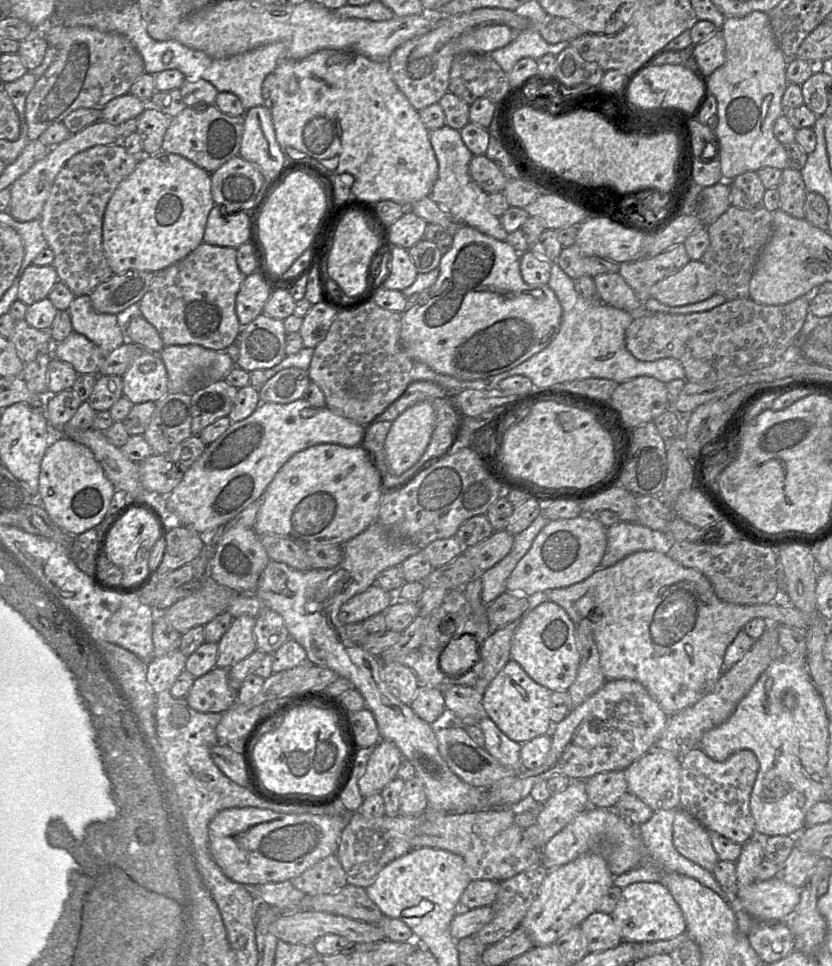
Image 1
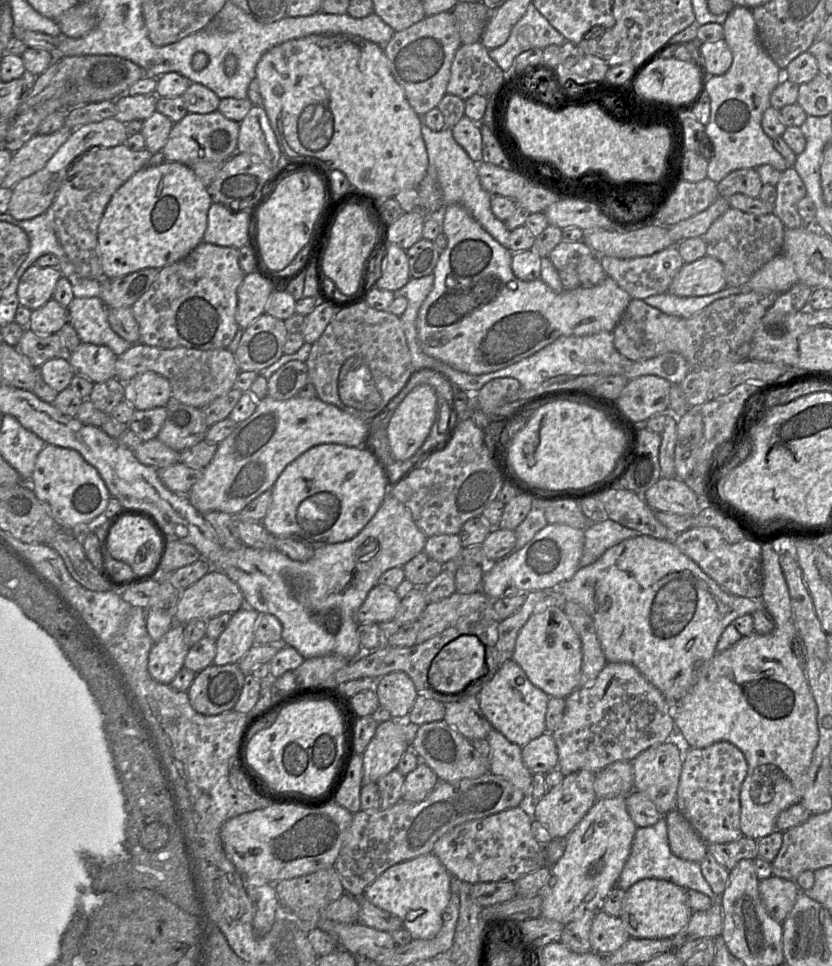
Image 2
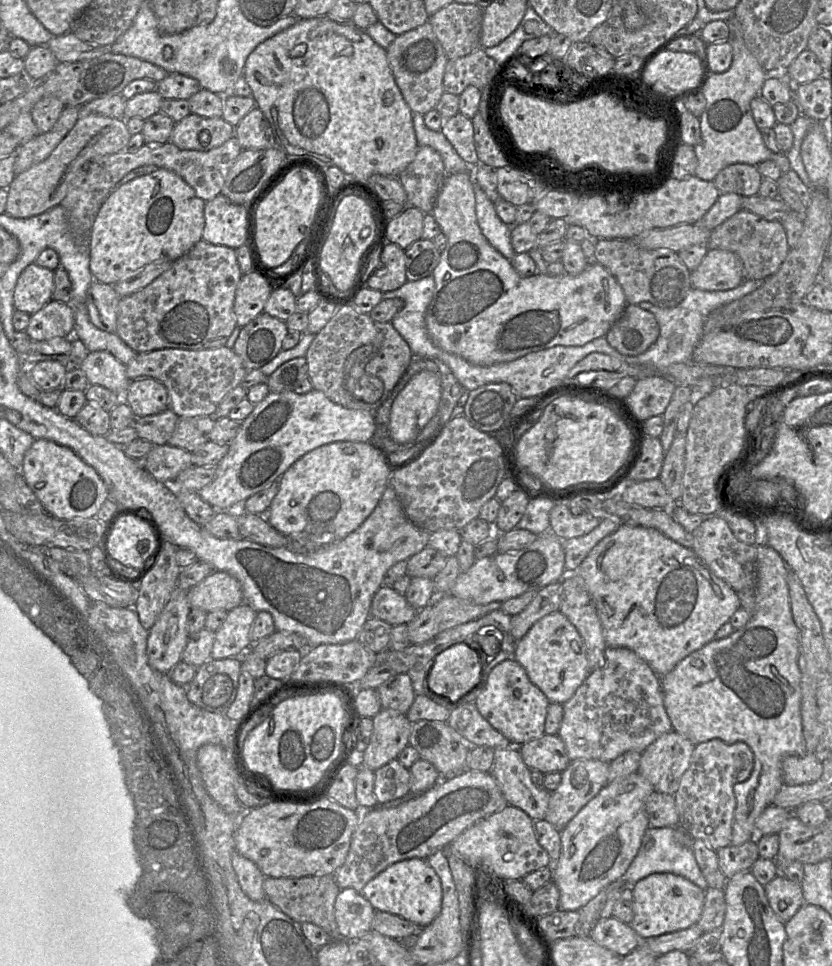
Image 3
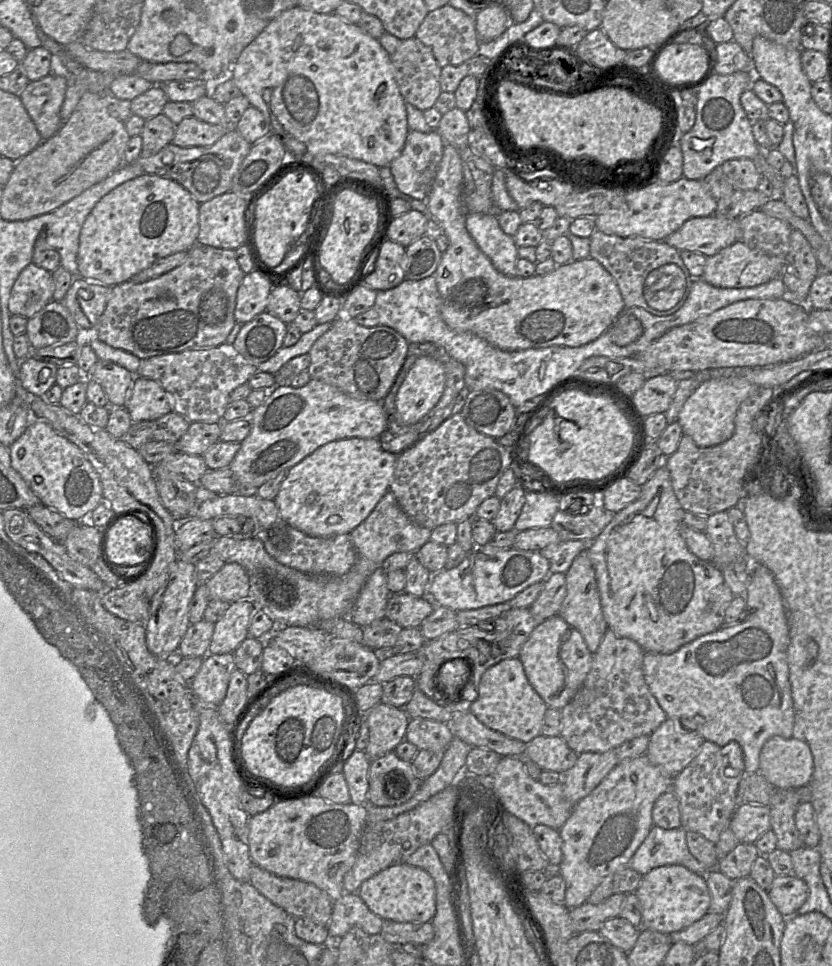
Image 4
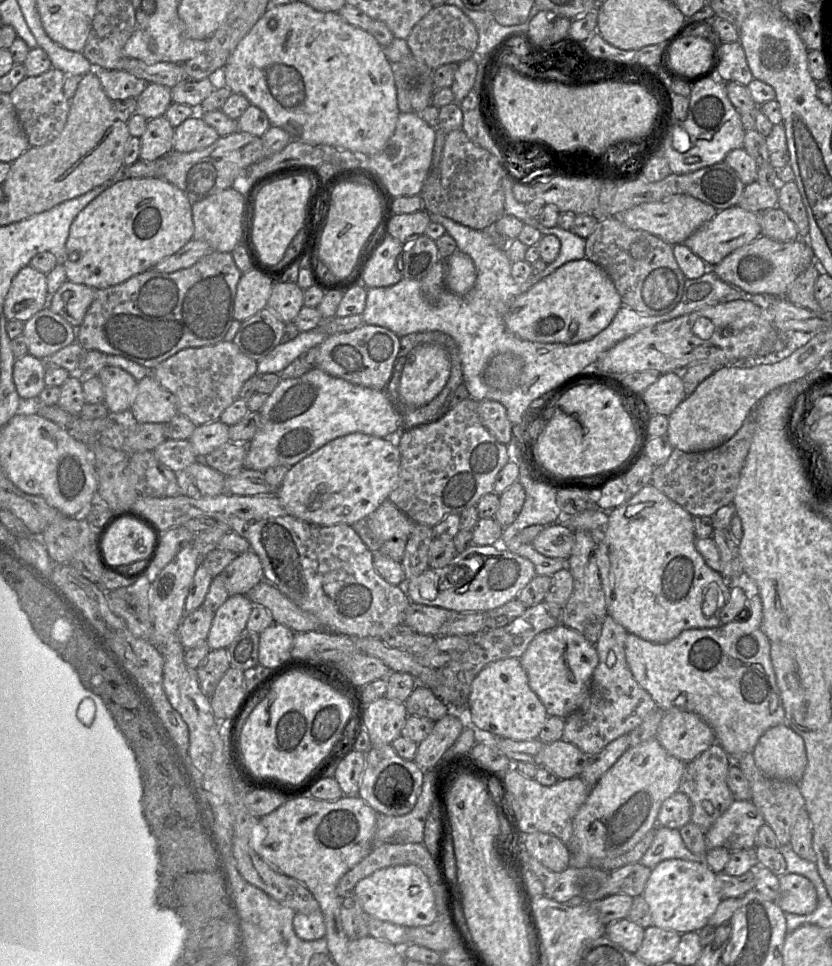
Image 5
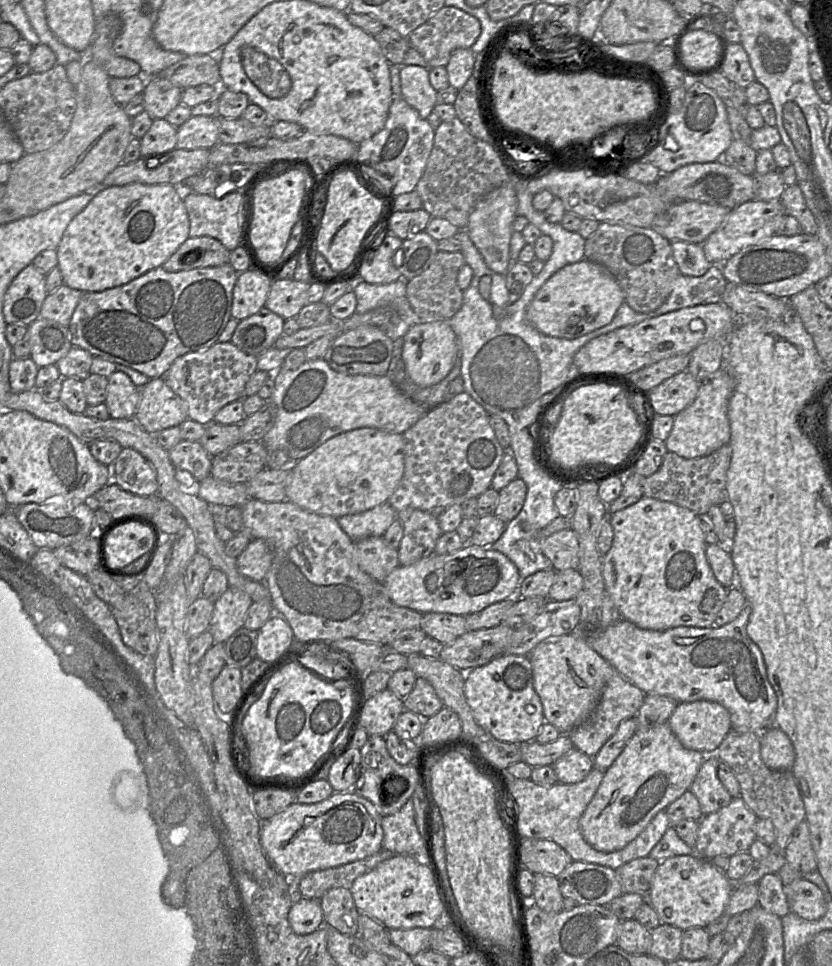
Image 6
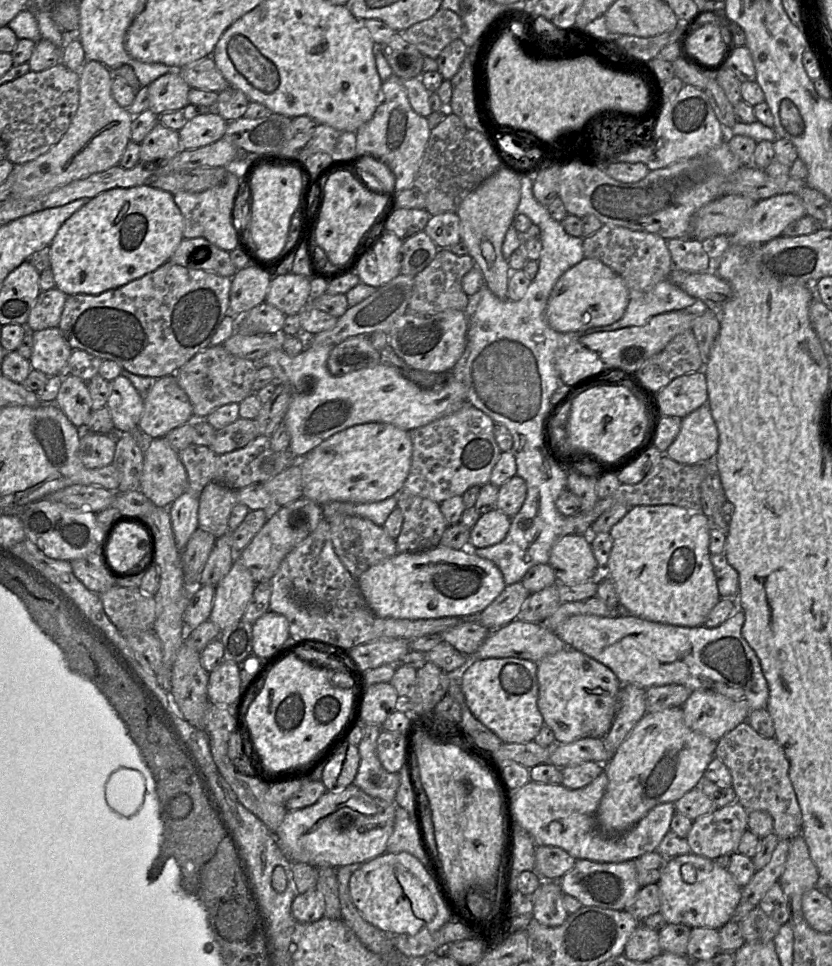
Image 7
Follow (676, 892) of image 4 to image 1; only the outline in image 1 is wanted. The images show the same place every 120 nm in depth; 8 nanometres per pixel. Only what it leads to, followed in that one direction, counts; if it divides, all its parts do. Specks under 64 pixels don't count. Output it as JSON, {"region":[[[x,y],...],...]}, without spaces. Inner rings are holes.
{"region":[[[636,882],[622,889],[612,912],[623,941],[657,942],[673,939],[686,932],[684,915],[668,889],[659,882]]]}

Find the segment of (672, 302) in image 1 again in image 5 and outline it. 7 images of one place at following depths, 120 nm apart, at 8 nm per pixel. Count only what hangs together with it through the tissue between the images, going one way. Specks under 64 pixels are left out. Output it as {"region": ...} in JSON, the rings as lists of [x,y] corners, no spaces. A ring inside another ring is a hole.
{"region":[[[760,235],[727,255],[713,271],[721,280],[749,294],[785,297],[790,285],[814,261],[813,251],[803,239],[779,242]]]}

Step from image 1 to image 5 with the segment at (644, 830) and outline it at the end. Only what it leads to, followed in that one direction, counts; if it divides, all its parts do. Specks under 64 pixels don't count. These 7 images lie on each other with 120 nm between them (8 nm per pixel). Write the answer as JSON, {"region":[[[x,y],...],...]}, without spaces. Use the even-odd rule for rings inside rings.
{"region":[[[656,826],[653,841],[639,863],[653,869],[667,859],[683,859],[707,864],[705,854],[694,854],[687,849],[679,829]]]}

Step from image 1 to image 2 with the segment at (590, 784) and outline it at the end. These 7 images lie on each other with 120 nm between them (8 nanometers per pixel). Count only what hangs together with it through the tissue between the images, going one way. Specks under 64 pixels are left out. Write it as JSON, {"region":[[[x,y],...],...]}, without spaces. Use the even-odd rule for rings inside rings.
{"region":[[[617,761],[596,773],[594,790],[598,799],[627,796],[634,790],[632,761]]]}

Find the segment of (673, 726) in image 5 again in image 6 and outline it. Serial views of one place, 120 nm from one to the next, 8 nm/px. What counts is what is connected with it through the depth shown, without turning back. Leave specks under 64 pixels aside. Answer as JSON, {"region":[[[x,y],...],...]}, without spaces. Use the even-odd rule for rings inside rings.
{"region":[[[708,700],[678,703],[667,722],[685,748],[705,755],[715,754],[731,730],[727,709]]]}

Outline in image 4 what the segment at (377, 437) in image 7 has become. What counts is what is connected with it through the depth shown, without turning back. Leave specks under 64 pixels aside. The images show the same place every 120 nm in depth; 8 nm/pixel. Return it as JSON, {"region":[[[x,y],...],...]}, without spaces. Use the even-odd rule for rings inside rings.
{"region":[[[346,438],[317,448],[292,467],[274,501],[282,519],[310,536],[350,534],[390,490],[397,456],[383,450],[377,438]]]}

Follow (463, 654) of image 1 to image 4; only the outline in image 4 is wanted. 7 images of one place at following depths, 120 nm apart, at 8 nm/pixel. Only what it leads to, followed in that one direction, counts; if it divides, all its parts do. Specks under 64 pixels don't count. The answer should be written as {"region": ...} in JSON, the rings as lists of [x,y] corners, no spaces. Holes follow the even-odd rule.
{"region":[[[452,659],[443,663],[437,673],[437,687],[451,700],[461,698],[463,687],[470,678],[471,668],[465,659]]]}

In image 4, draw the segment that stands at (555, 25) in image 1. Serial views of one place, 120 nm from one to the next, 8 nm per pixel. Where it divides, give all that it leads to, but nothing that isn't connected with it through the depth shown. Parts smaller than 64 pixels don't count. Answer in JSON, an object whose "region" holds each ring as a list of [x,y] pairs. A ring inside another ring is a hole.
{"region":[[[415,36],[402,40],[396,51],[390,55],[394,67],[395,80],[406,103],[421,111],[434,107],[441,91],[441,66],[435,59],[431,48],[424,45]]]}

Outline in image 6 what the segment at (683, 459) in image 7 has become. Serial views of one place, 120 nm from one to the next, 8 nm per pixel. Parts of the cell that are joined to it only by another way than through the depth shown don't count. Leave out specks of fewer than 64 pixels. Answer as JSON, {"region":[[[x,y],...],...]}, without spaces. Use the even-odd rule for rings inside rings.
{"region":[[[725,370],[714,372],[701,382],[693,403],[674,417],[670,435],[664,441],[667,451],[685,459],[695,459],[710,455],[729,444],[730,424],[727,408],[733,390],[734,379]]]}

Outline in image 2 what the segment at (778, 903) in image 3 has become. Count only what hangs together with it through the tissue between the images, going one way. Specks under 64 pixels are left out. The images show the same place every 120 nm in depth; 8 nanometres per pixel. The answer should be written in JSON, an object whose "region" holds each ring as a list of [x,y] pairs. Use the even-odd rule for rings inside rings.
{"region":[[[770,876],[759,881],[759,894],[768,914],[782,923],[792,910],[801,890],[793,880]]]}

